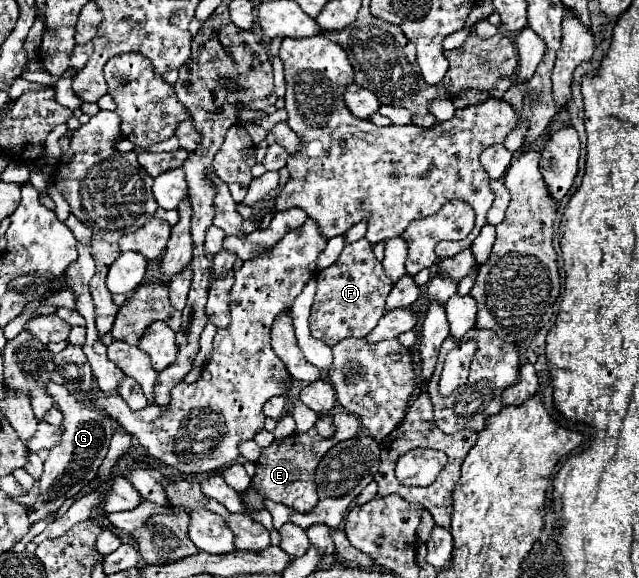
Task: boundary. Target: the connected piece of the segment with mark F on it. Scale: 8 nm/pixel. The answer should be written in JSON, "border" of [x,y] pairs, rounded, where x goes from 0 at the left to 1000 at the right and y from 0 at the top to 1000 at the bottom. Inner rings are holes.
{"border":[[[562,413],[543,424],[527,455],[496,472],[496,507],[484,548],[487,580],[516,600],[543,583],[577,580],[593,548],[603,542],[603,517],[612,500],[615,486],[603,476],[599,458],[587,448],[581,420],[574,413]]]}

